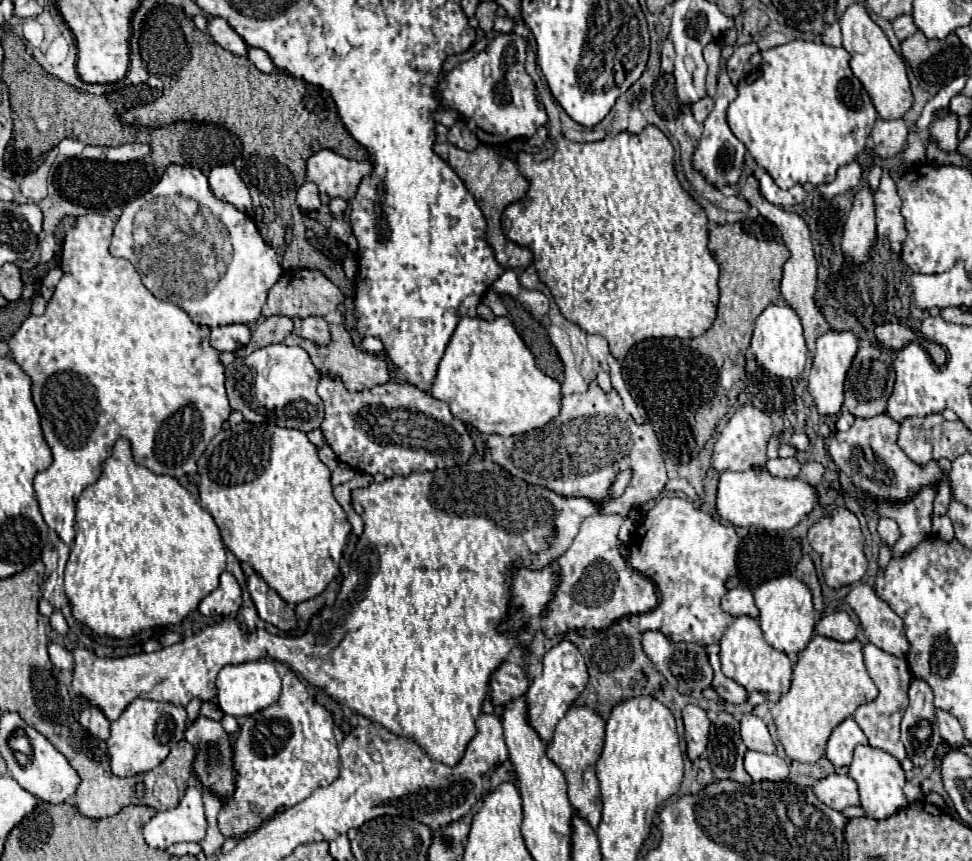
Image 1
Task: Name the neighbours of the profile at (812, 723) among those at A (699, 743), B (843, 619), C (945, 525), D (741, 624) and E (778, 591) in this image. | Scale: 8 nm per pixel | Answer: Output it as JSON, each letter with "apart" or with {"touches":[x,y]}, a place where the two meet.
{"A":"apart","B":{"touches":[834,638]},"C":"apart","D":{"touches":[790,680]},"E":{"touches":[806,646]}}

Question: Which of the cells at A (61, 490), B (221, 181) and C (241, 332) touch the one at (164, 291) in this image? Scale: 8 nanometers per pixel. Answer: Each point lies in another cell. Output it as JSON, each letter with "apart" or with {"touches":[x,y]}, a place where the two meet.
{"A":{"touches":[146,286]},"B":{"touches":[223,200]},"C":{"touches":[229,324]}}

